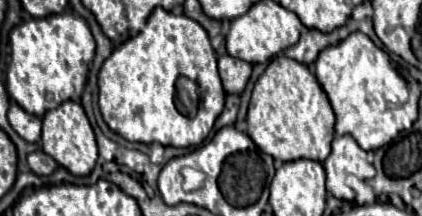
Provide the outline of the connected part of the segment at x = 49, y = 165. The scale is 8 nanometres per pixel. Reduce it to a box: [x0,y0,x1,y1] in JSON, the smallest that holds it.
[28,149,58,177]

